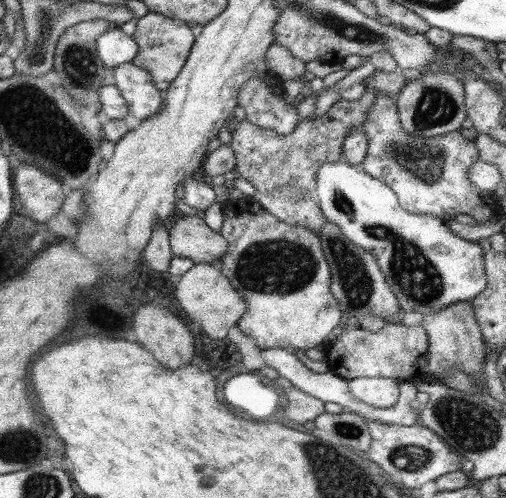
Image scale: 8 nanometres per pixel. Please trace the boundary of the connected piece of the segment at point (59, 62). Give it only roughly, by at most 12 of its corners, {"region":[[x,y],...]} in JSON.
{"region":[[71,25],[56,45],[53,72],[71,101],[96,107],[107,68],[96,41],[115,25]]}

